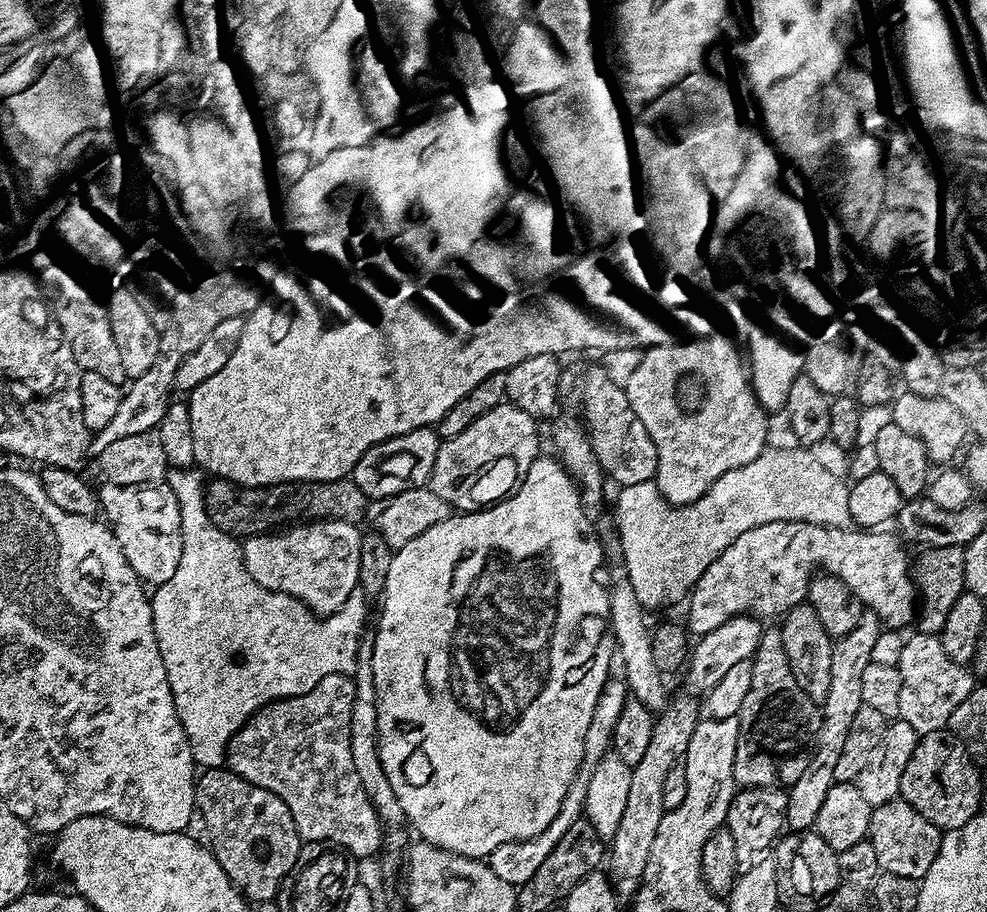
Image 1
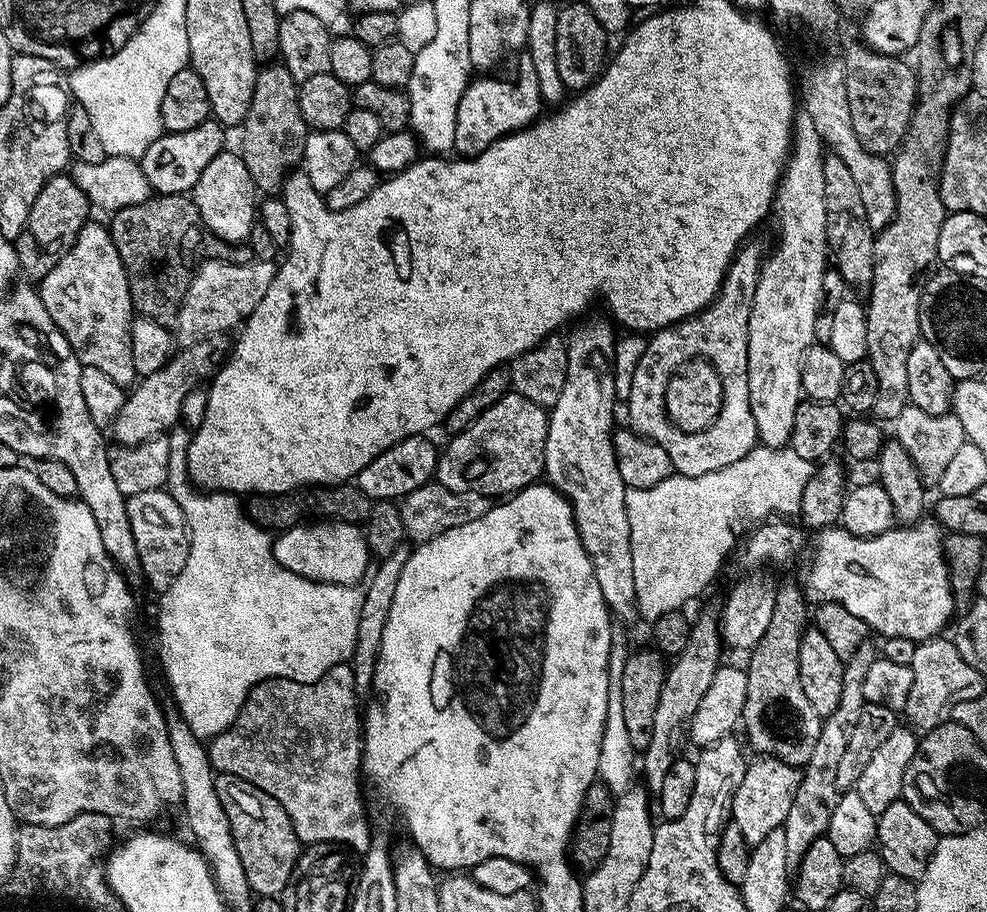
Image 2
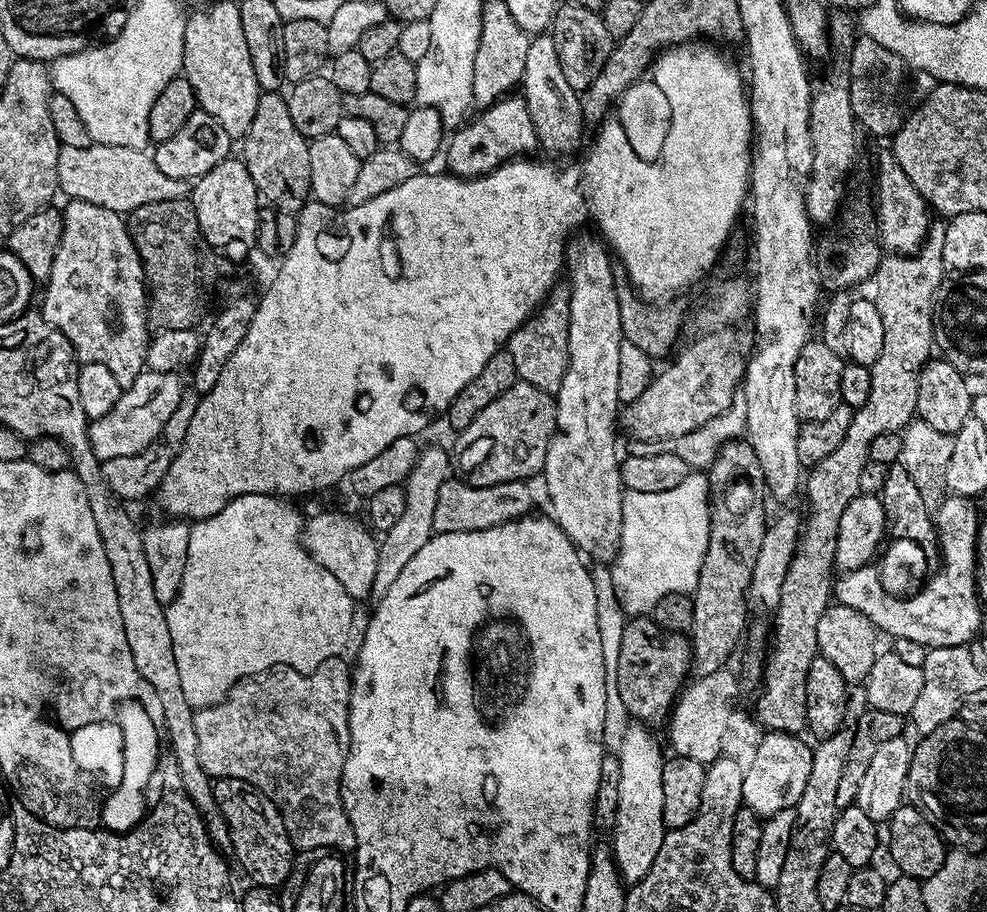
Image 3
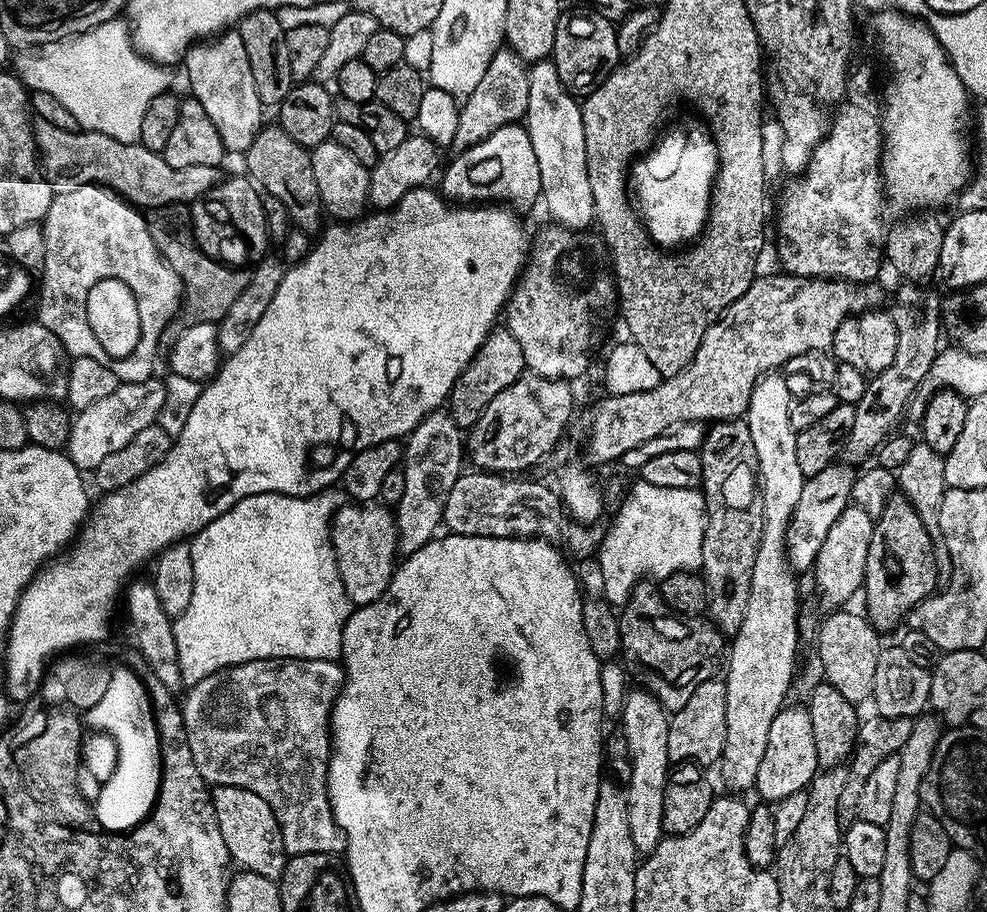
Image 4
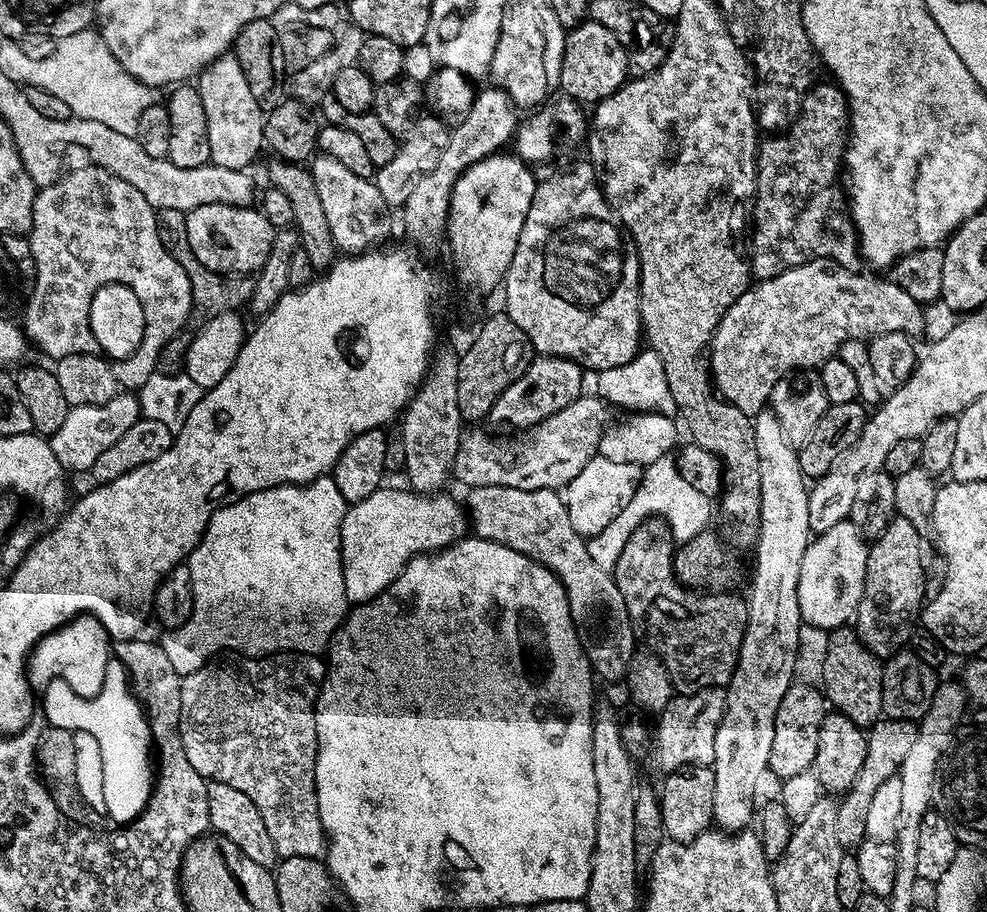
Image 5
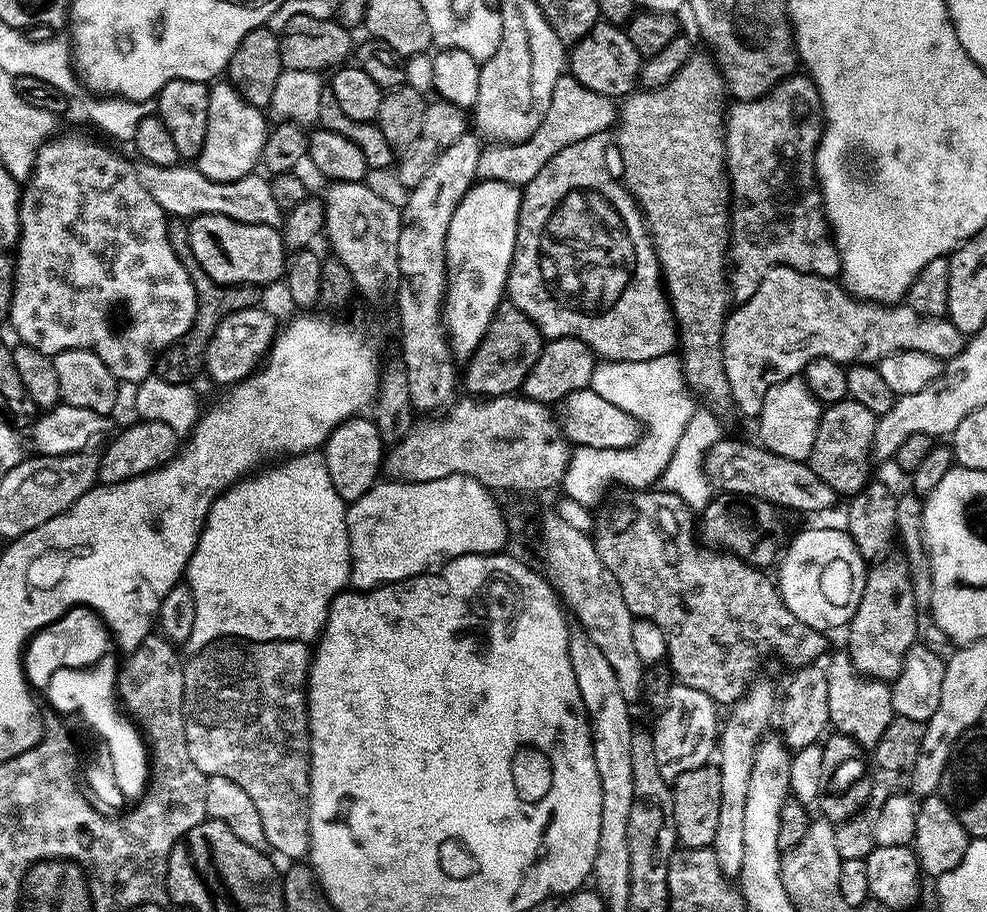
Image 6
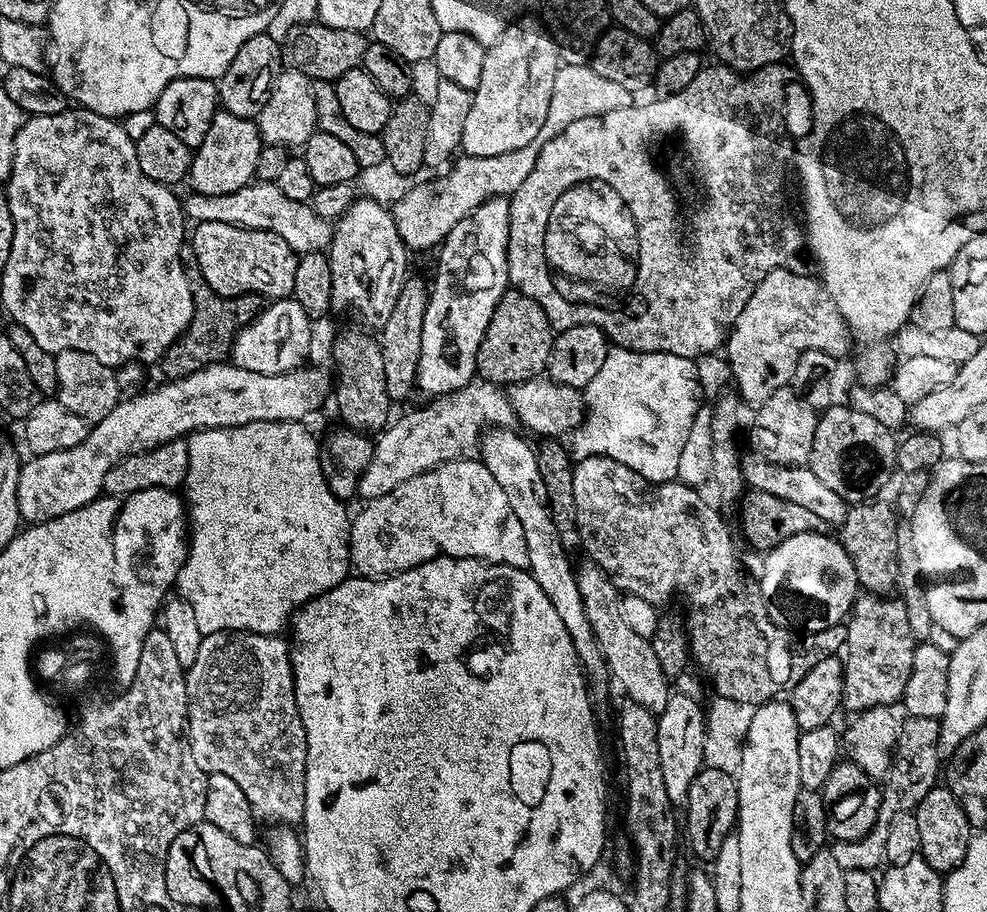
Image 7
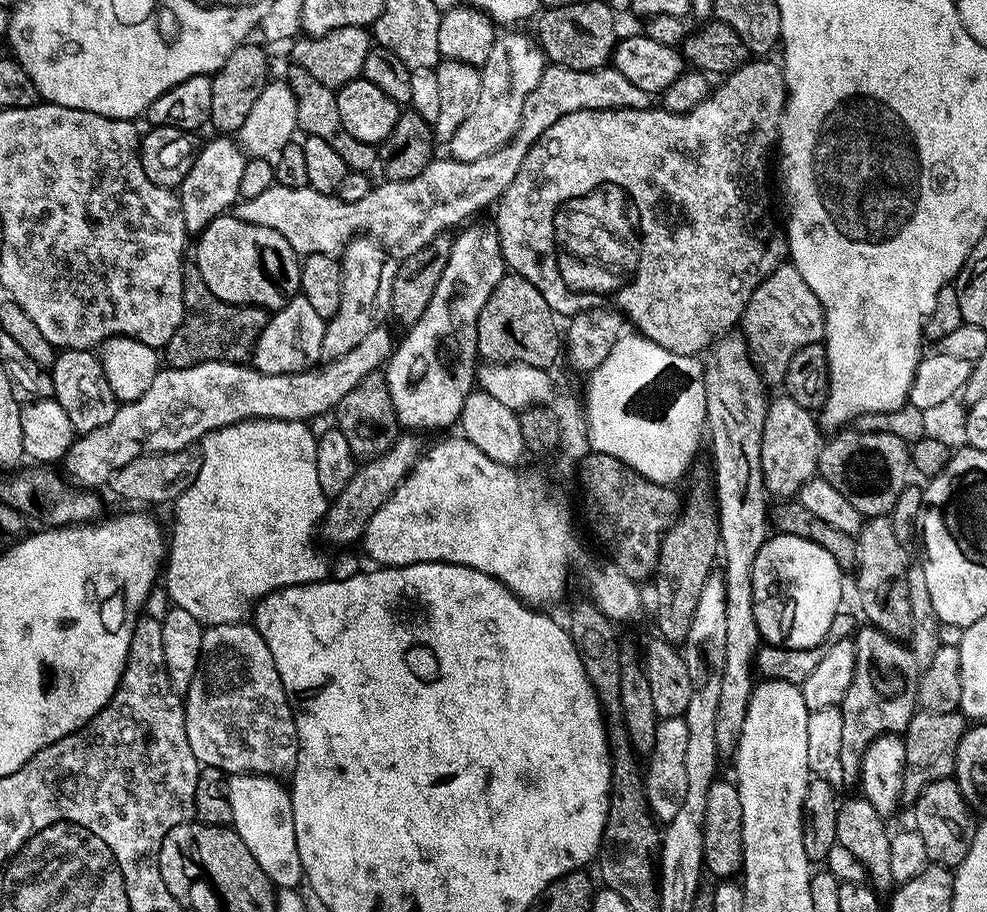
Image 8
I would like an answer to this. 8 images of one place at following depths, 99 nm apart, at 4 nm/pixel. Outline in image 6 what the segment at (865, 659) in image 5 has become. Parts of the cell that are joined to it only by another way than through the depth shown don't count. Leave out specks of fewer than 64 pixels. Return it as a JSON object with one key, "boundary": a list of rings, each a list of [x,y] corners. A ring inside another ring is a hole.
{"boundary":[[[833,651],[832,661],[826,664],[826,691],[829,695],[830,714],[828,715],[829,725],[839,735],[854,738],[861,748],[865,750],[875,749],[876,744],[886,734],[886,726],[894,718],[892,711],[892,689],[885,681],[870,680],[863,676],[852,665],[848,659],[847,651]]]}

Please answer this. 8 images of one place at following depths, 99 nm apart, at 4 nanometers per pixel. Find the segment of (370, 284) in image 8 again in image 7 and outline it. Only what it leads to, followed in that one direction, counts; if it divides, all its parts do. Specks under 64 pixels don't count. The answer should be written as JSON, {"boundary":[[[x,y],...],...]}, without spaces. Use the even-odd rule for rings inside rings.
{"boundary":[[[367,198],[353,199],[335,221],[332,243],[327,249],[330,274],[333,278],[332,295],[335,303],[357,312],[364,320],[383,322],[391,314],[398,298],[405,291],[404,275],[408,272],[409,249],[399,236],[393,213],[385,205]]]}

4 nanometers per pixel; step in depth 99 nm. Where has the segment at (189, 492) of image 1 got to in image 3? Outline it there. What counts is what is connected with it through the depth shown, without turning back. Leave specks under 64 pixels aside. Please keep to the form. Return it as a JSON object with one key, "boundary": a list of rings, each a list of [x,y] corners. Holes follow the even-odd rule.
{"boundary":[[[250,493],[228,501],[228,505],[218,510],[218,514],[205,520],[197,520],[190,527],[190,546],[182,586],[171,604],[167,605],[166,622],[170,626],[170,638],[174,642],[174,658],[178,662],[178,675],[182,678],[182,691],[186,694],[186,702],[190,702],[193,710],[208,708],[211,704],[218,703],[240,680],[271,668],[283,666],[299,672],[313,672],[315,668],[322,666],[322,662],[337,659],[343,653],[340,651],[348,644],[348,635],[352,632],[354,598],[346,594],[342,582],[338,582],[338,578],[334,578],[334,574],[330,574],[326,566],[312,559],[302,539],[305,517],[303,515],[300,517],[299,510],[292,504],[295,503],[278,496]]]}

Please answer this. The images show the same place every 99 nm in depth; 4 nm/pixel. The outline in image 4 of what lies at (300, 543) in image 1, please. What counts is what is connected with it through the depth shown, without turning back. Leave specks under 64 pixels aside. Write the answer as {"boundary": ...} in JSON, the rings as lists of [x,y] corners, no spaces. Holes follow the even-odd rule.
{"boundary":[[[341,506],[332,517],[332,548],[336,551],[336,565],[342,586],[353,605],[373,604],[392,581],[394,565],[398,560],[396,521],[393,513],[372,506]]]}

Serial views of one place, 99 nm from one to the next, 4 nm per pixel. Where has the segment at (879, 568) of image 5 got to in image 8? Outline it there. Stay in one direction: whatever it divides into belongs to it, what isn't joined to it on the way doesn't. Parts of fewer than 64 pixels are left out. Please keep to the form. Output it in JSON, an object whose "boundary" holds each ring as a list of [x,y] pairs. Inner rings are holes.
{"boundary":[[[863,626],[854,635],[856,661],[847,681],[848,689],[840,699],[842,714],[842,754],[840,771],[843,779],[855,781],[860,775],[860,756],[876,736],[886,732],[902,734],[918,710],[916,682],[918,663],[907,643],[873,626]]]}

